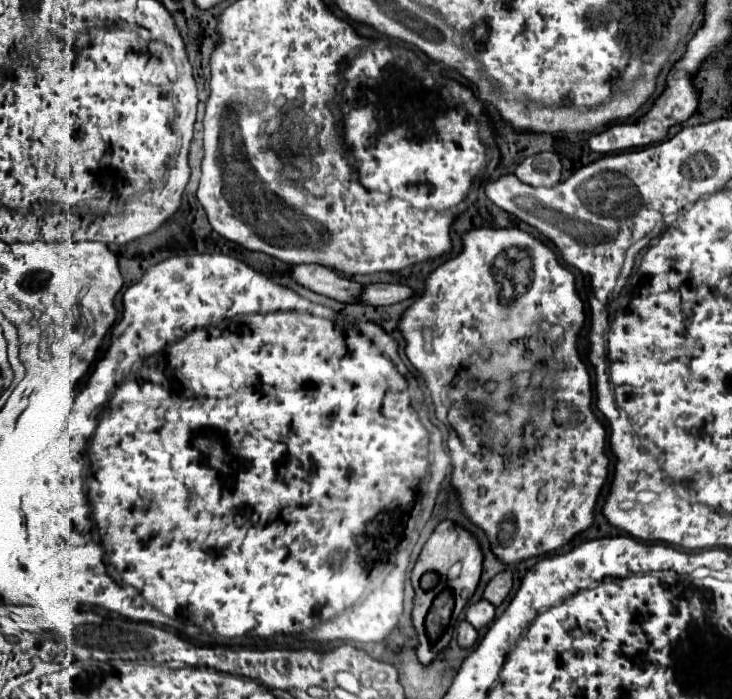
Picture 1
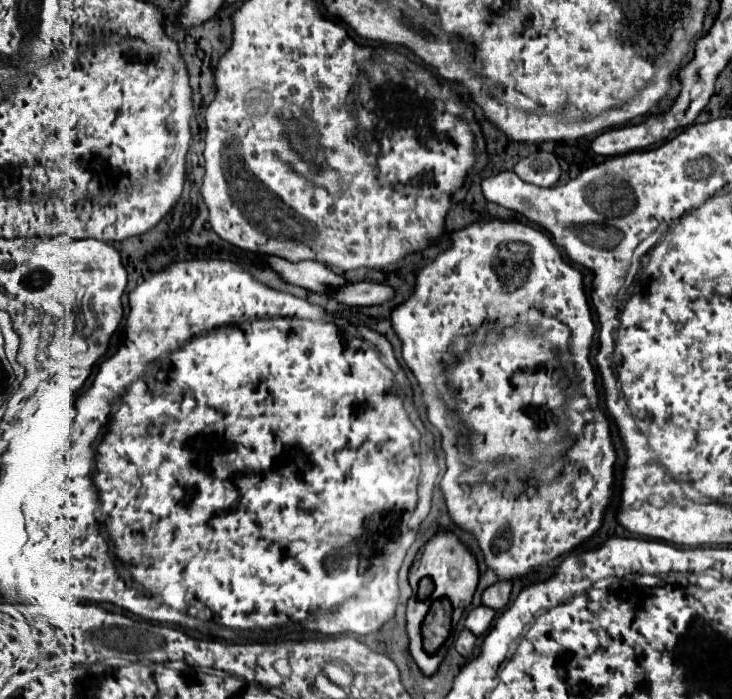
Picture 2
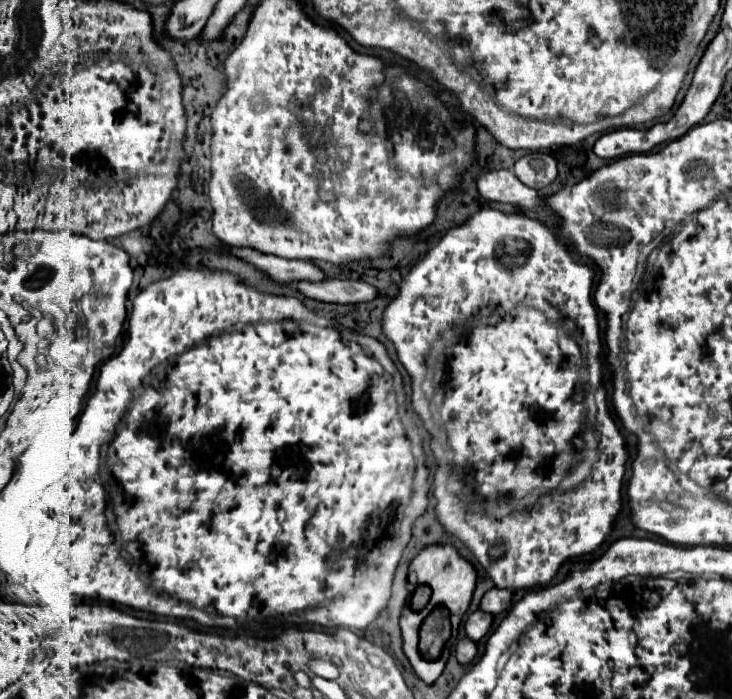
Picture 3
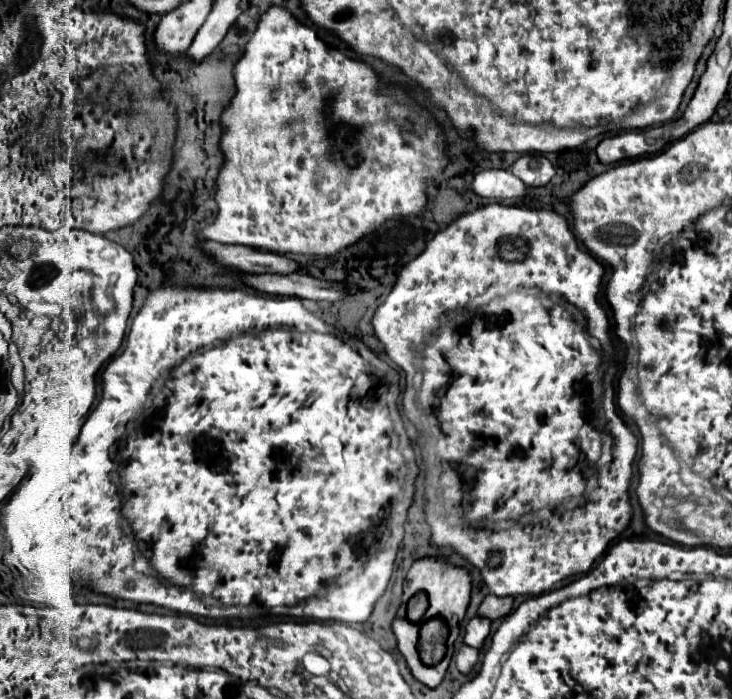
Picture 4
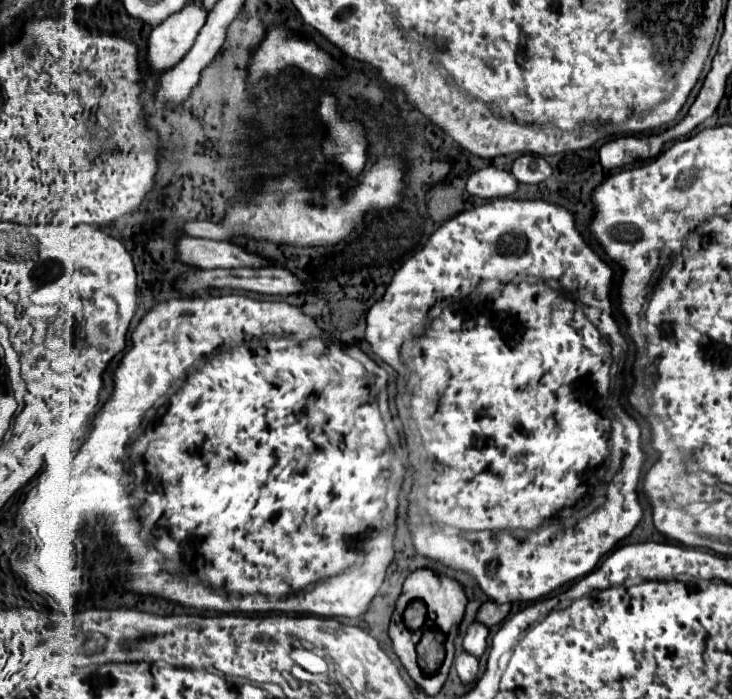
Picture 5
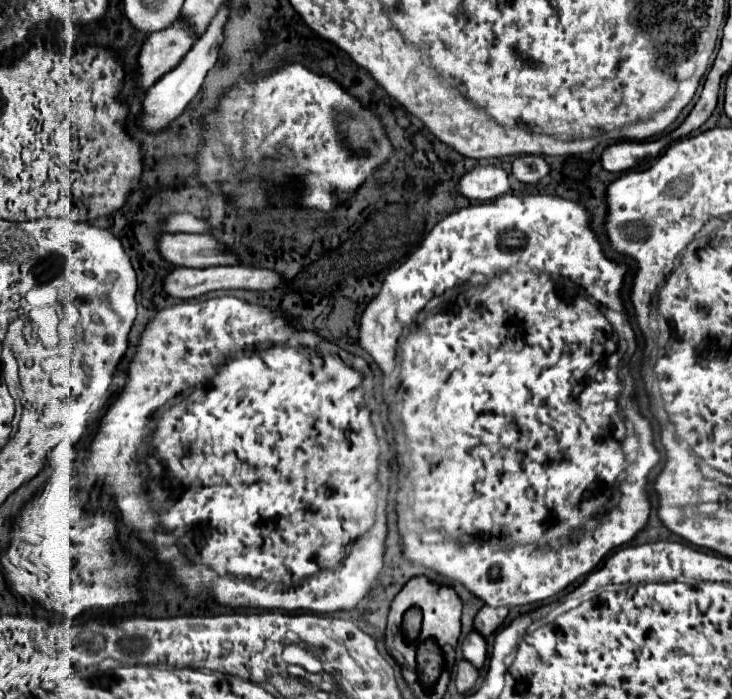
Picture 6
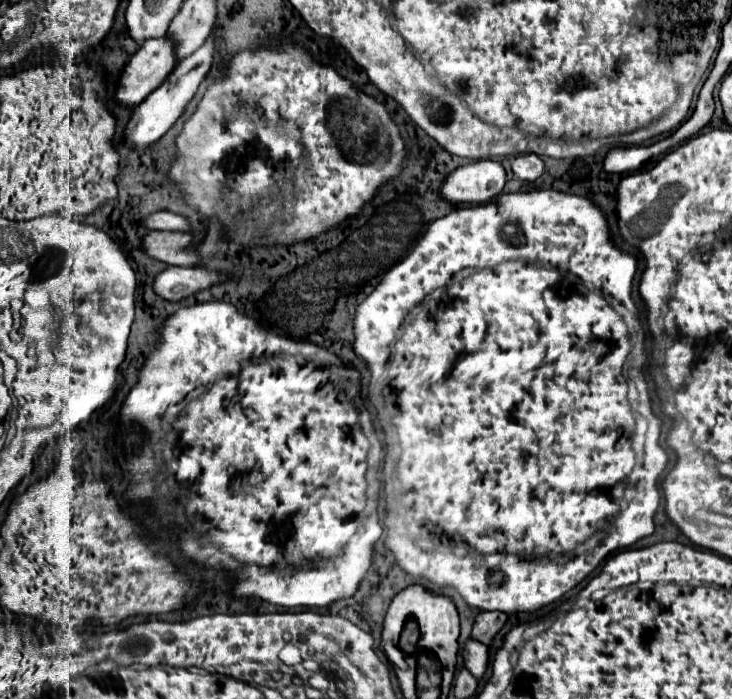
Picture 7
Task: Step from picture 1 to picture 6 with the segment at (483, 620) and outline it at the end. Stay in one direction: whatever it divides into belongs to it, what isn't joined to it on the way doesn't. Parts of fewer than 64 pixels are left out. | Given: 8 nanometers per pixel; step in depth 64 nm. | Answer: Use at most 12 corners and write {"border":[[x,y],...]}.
{"border":[[472,630],[464,642],[464,658],[476,668],[486,660],[486,640]]}

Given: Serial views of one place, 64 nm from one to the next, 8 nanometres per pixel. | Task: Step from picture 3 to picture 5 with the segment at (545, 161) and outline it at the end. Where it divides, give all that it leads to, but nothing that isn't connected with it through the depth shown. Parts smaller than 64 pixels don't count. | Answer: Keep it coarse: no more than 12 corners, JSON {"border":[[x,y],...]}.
{"border":[[538,154],[514,160],[512,174],[522,184],[540,184],[552,174]]}

